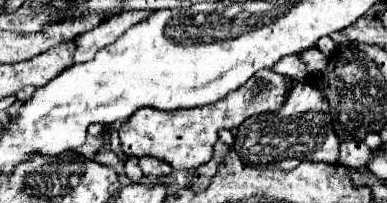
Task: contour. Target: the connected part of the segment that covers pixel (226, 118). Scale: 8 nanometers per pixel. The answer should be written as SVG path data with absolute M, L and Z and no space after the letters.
M269 68L253 74L253 78L245 82L245 86L237 88L233 94L227 94L221 102L215 104L197 106L189 110L169 110L169 112L157 108L141 108L137 110L137 114L133 114L133 118L129 118L129 122L123 122L119 128L121 150L127 156L137 156L137 158L141 158L141 154L153 154L155 158L161 158L179 170L197 168L211 160L213 146L219 140L221 128L237 128L249 116L275 110L287 100L289 88L291 88L291 78L285 74L277 74Z

